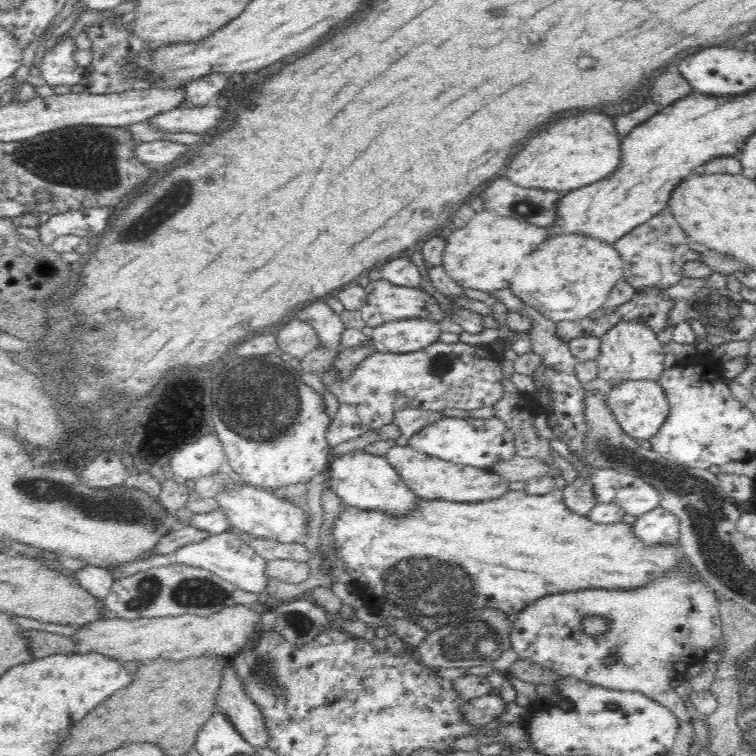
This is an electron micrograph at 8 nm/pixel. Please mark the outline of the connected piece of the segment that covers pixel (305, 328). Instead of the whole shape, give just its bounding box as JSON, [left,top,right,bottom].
[274,316,319,360]

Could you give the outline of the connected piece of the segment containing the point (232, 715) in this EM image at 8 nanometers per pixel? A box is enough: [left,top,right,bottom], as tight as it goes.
[216,666,270,748]

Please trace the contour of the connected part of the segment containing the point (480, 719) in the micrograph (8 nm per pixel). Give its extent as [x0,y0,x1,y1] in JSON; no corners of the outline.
[460,695,506,725]

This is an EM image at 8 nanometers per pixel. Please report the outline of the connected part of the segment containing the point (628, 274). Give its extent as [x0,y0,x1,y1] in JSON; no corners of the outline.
[612,207,703,290]

